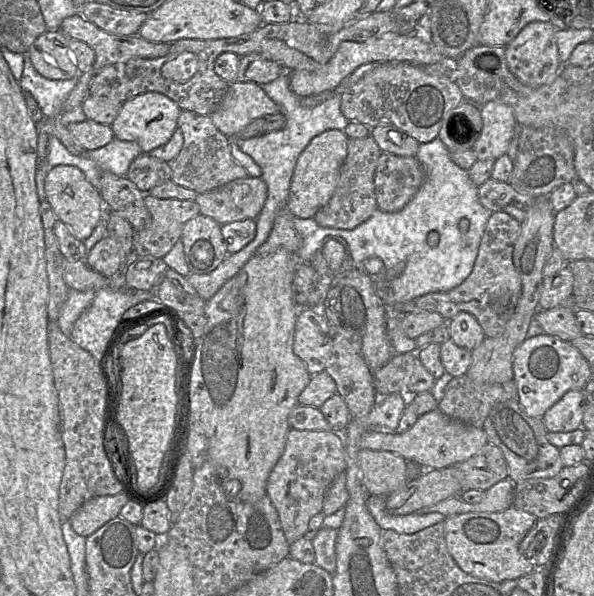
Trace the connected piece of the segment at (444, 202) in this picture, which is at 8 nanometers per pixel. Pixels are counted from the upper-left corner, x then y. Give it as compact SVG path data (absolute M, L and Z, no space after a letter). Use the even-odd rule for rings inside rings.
M440 138L419 144L415 157L424 169L425 179L414 198L398 212L389 213L377 208L370 218L352 230L322 227L313 217L294 217L294 227L302 240L298 251L299 261L312 265L317 250L323 247L330 236L337 236L346 241L349 255L356 267L361 266L370 257L380 258L385 269L405 262L402 274L390 282L392 296L396 303L404 303L428 293L447 292L461 285L473 270L483 233L493 213L480 203L478 187L471 181L468 171L451 160L450 151ZM462 219L469 221L466 233L462 233L459 229L459 222Z

